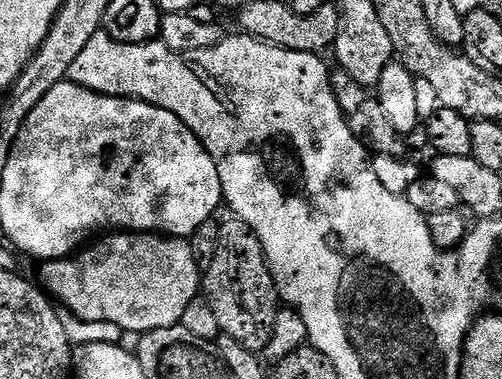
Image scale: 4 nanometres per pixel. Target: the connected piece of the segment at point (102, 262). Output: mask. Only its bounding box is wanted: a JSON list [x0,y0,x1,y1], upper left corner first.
[42,230,201,332]

